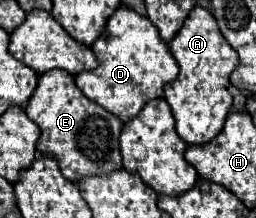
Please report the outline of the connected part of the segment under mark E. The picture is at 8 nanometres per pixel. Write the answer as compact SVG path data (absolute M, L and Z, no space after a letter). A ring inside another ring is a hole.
M50 70L40 76L38 90L26 106L26 114L42 130L36 144L38 152L58 160L62 176L76 184L84 176L110 174L122 168L122 156L118 148L118 138L122 132L122 122L112 114L106 114L102 106L94 106L74 84L74 78L66 70Z

